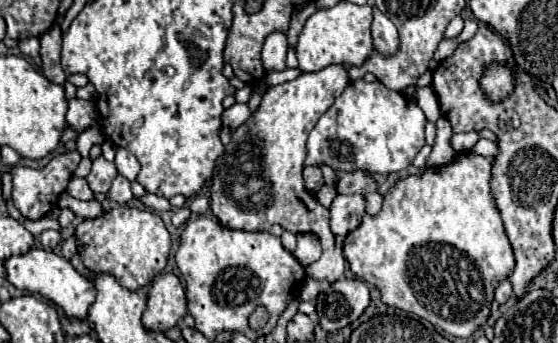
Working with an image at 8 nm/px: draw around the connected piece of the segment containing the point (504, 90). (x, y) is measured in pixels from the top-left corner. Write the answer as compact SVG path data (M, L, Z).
M491 62L485 69L485 76L481 78L481 88L487 98L503 100L511 94L515 87L515 79L511 68Z

